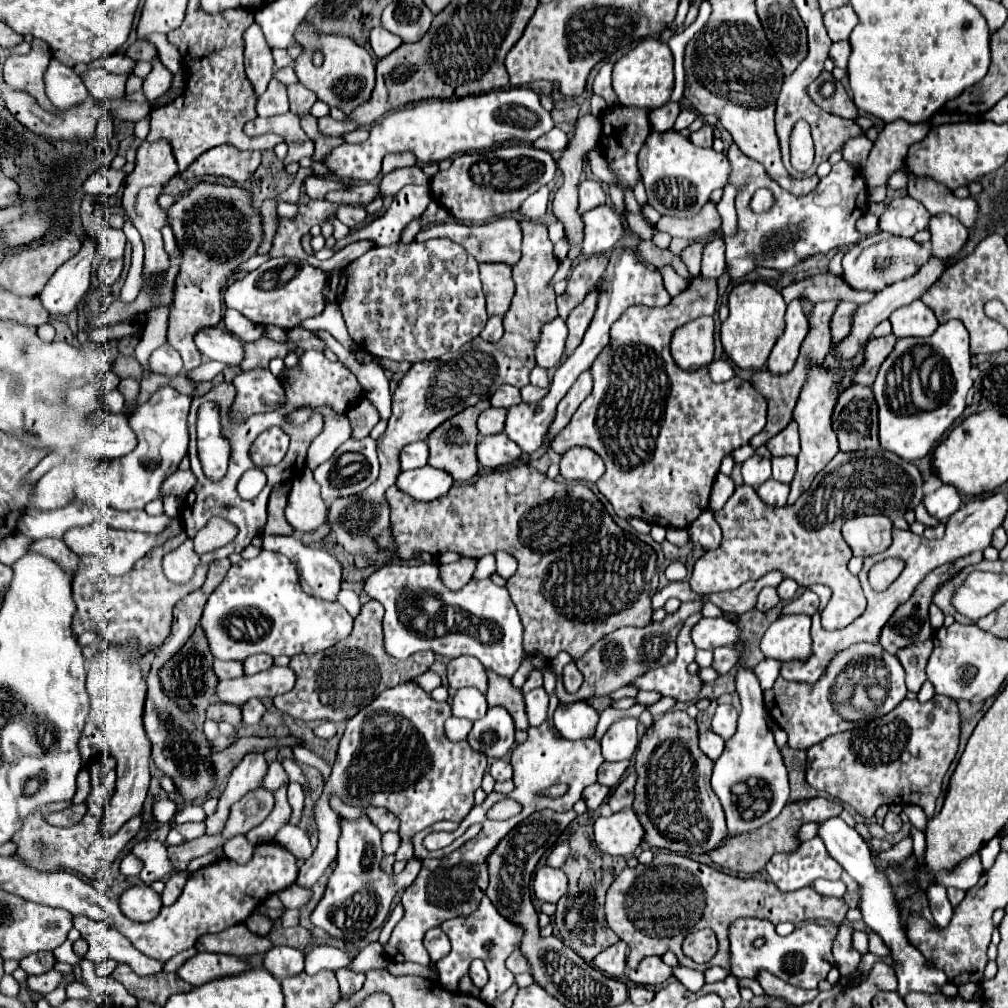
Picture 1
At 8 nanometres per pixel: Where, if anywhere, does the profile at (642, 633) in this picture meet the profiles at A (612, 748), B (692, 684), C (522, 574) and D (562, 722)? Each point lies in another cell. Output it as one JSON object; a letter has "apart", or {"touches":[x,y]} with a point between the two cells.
{"A":"apart","B":{"touches":[676,649]},"C":{"touches":[610,633]},"D":{"touches":[572,701]}}

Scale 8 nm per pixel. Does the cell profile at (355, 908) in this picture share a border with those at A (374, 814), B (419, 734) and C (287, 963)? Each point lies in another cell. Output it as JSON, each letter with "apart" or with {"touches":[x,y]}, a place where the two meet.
{"A":{"touches":[371,822]},"B":{"touches":[337,838]},"C":"apart"}

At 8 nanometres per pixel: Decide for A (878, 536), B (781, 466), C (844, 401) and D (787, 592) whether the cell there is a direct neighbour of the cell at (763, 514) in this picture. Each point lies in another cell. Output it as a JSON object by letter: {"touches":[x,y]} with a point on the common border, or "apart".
{"A":{"touches":[855,516]},"B":"apart","C":{"touches":[860,449]},"D":{"touches":[794,580]}}

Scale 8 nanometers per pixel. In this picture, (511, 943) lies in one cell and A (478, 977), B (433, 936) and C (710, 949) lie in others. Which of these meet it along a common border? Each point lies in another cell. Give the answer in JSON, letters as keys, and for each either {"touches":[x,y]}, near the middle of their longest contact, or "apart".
{"A":{"touches":[485,969]},"B":{"touches":[449,941]},"C":"apart"}

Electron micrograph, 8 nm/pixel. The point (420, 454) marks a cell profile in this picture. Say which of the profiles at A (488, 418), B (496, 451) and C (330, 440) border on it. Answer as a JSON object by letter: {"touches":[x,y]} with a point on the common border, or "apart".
{"A":"apart","B":"apart","C":"apart"}

